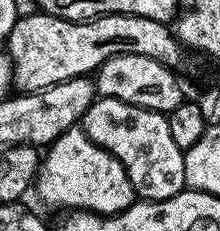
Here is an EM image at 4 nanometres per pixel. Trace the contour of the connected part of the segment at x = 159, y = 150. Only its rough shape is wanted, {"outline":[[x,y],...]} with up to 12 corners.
{"outline":[[111,96],[82,115],[143,200],[186,188],[166,116]]}

